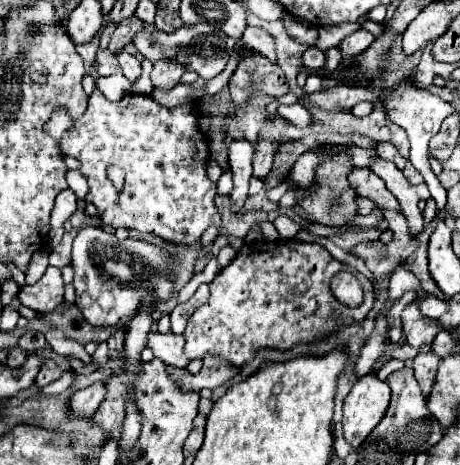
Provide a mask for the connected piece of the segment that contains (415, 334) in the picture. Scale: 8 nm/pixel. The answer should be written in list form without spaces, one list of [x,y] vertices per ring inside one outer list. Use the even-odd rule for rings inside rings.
[[[411,301],[409,305],[405,305],[405,309],[401,314],[403,325],[403,335],[405,335],[405,343],[401,347],[397,347],[395,351],[379,357],[371,369],[371,373],[377,373],[387,361],[391,359],[415,359],[419,353],[419,347],[423,343],[433,343],[435,335],[443,329],[443,325],[439,323],[439,319],[431,319],[425,317],[419,311],[417,301]]]

